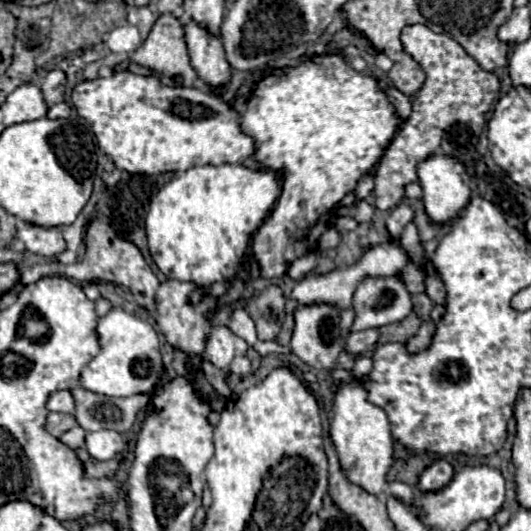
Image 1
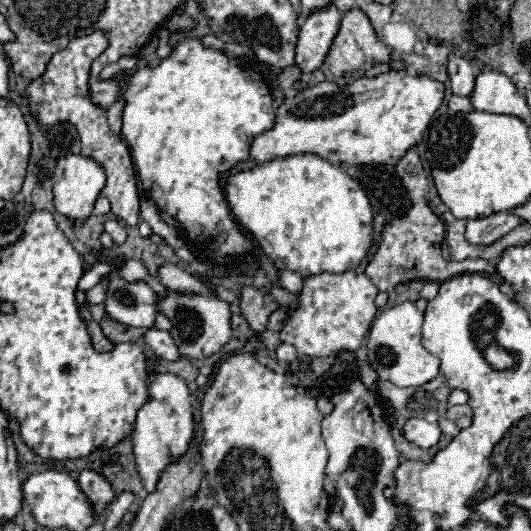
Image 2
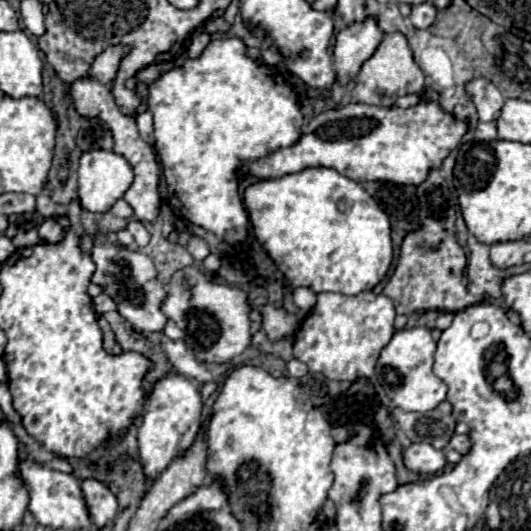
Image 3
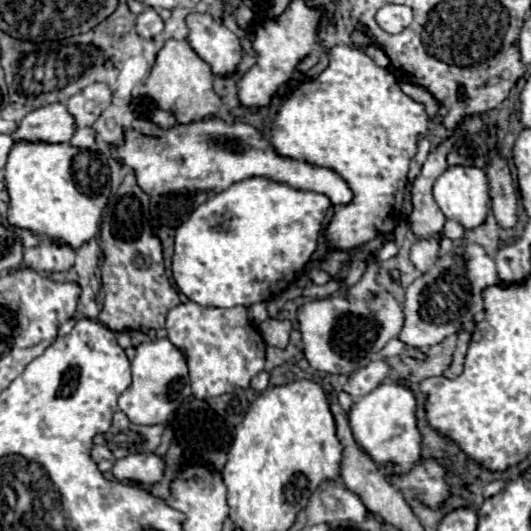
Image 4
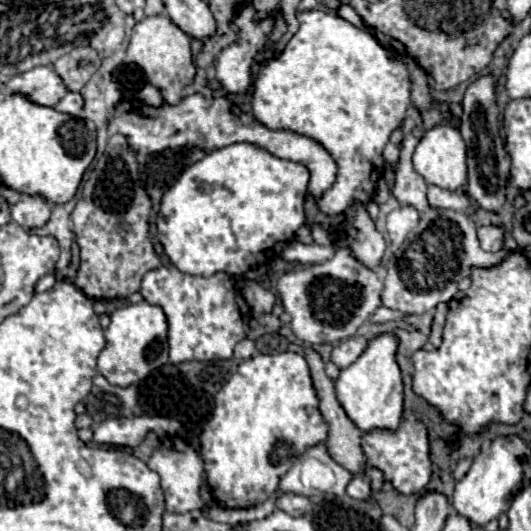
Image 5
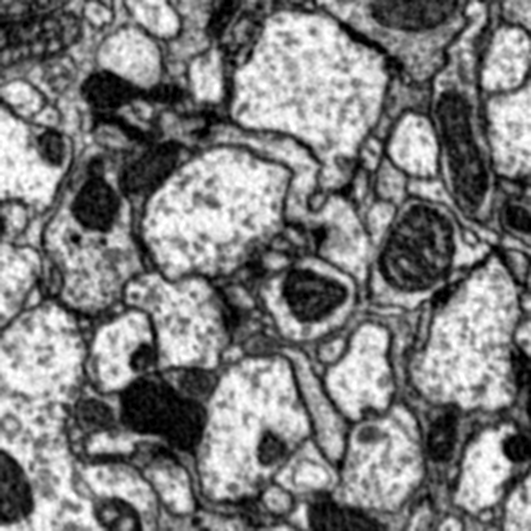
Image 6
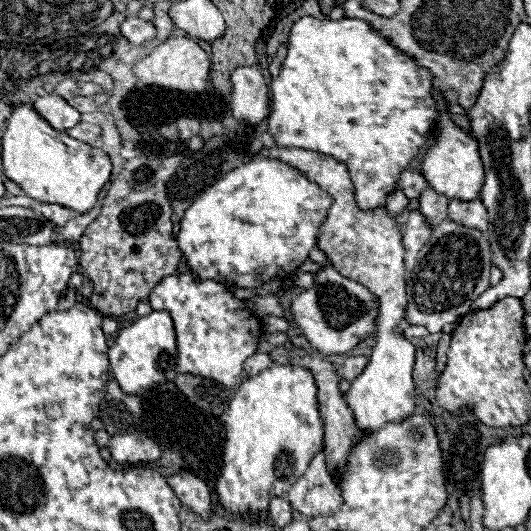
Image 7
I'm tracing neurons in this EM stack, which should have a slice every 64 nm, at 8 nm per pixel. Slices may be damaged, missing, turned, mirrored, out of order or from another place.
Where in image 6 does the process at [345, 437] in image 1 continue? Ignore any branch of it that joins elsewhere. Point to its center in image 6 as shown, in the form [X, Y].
[363, 380]

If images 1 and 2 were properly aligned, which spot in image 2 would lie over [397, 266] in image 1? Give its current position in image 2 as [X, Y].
[119, 275]

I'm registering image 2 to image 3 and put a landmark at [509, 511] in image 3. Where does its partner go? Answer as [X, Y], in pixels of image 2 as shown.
[506, 478]

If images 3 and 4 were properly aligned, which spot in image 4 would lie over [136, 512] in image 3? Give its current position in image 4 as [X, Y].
[416, 528]

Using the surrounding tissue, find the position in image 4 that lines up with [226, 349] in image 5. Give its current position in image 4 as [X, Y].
[245, 380]

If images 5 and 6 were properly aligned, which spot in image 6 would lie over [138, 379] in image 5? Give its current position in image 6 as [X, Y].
[125, 390]

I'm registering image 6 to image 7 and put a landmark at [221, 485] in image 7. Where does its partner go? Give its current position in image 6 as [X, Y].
[203, 470]

